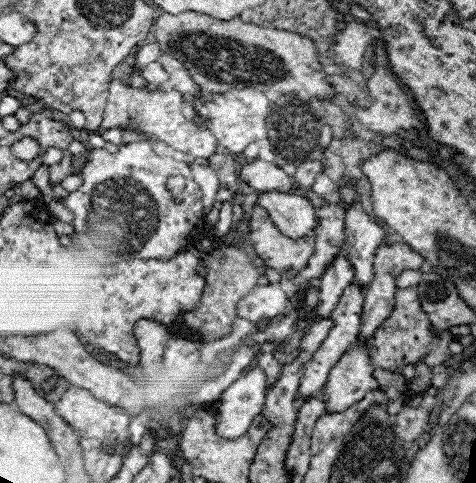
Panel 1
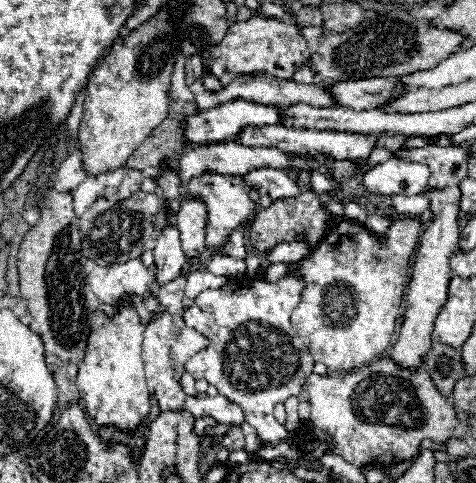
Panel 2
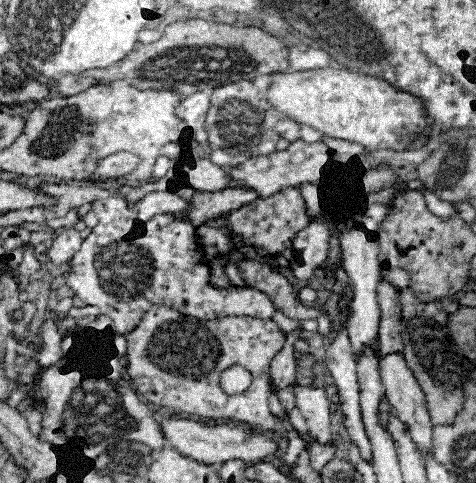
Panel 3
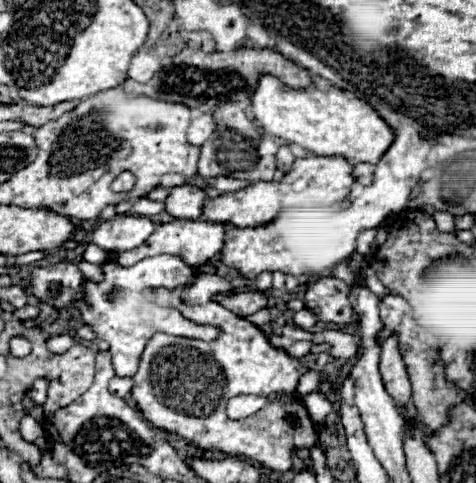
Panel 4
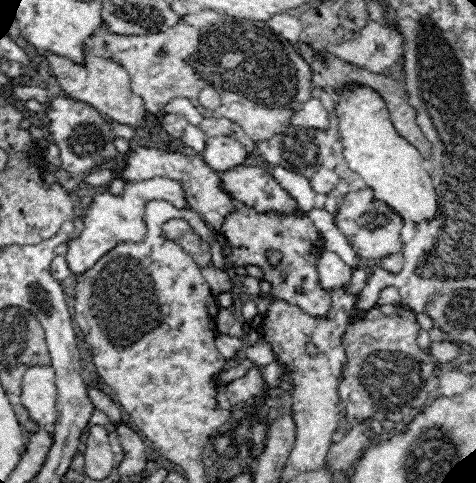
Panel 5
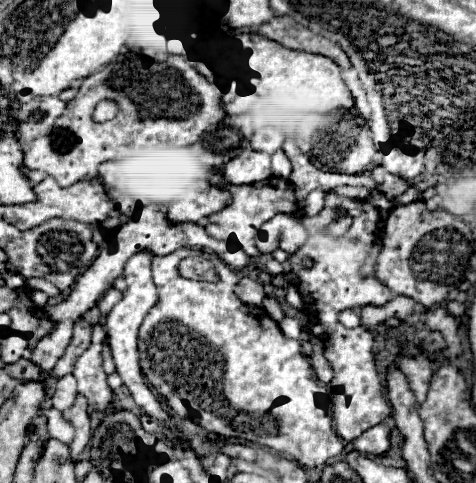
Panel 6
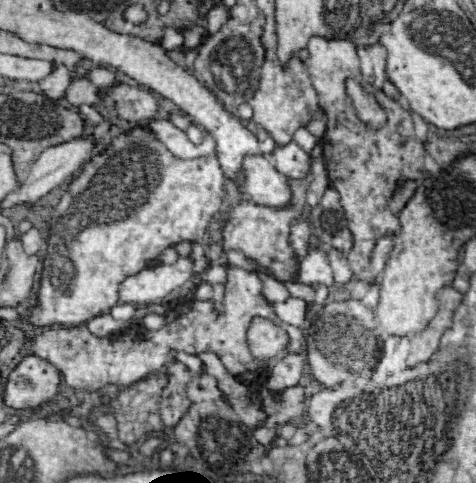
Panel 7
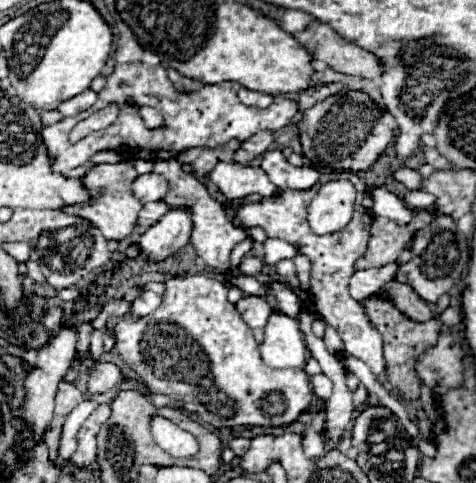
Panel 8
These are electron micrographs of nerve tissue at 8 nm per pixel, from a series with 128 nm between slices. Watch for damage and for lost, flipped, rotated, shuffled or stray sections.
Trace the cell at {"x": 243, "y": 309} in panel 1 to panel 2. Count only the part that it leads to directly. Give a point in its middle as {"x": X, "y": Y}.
{"x": 269, "y": 181}

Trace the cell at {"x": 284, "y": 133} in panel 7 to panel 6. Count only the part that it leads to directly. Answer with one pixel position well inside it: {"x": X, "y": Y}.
{"x": 85, "y": 202}

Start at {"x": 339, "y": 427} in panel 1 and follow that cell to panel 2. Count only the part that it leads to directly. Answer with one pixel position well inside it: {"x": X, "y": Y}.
{"x": 465, "y": 64}

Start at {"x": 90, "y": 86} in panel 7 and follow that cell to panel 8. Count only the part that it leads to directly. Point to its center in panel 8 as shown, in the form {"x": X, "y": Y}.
{"x": 106, "y": 376}

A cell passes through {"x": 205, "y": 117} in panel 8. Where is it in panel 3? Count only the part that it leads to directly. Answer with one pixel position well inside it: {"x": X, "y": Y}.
{"x": 65, "y": 138}

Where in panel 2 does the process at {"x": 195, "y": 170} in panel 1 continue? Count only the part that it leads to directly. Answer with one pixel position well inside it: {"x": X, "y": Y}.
{"x": 196, "y": 281}

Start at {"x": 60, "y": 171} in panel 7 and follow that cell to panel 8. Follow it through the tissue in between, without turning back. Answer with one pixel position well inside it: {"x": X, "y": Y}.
{"x": 176, "y": 442}

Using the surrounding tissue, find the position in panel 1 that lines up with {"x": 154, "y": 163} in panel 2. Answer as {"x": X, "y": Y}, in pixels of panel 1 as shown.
{"x": 343, "y": 194}

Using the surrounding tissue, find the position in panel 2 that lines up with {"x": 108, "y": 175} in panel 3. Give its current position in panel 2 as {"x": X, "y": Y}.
{"x": 162, "y": 366}

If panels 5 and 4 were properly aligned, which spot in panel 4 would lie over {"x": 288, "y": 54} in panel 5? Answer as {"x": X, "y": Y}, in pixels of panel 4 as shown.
{"x": 160, "y": 89}

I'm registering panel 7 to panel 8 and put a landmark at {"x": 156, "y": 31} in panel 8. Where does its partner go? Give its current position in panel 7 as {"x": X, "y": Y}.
{"x": 449, "y": 161}

